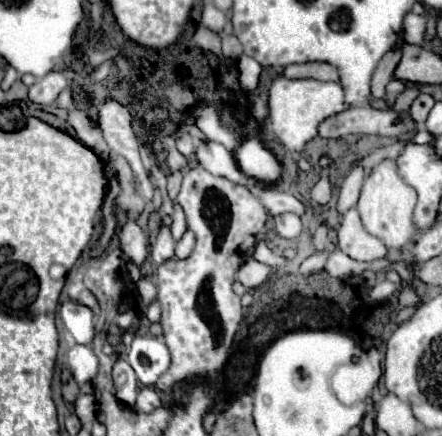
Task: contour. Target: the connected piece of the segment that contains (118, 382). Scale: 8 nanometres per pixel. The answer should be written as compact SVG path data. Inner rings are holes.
M117 359L115 361L115 365L113 365L113 381L115 381L115 397L121 403L133 407L139 383L137 383L135 371L127 363L127 359Z

